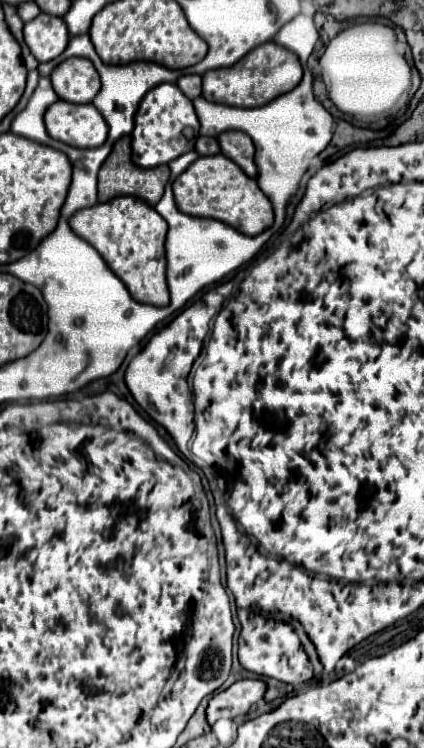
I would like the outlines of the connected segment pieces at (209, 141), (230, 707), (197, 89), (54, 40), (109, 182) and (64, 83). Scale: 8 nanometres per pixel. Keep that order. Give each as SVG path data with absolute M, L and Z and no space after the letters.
M200 137L196 141L196 151L198 155L216 155L220 153L220 145L218 145L218 139L216 137Z
M242 679L230 685L226 691L216 693L206 709L208 723L214 725L218 719L242 717L248 709L258 703L266 693L266 683L262 679Z
M192 73L192 75L182 75L176 85L186 93L188 99L196 99L202 95L202 77Z
M40 13L24 25L24 41L38 63L56 59L68 45L68 29L64 19Z
M122 137L114 143L112 153L104 161L98 173L98 201L108 201L116 195L136 195L138 199L144 199L150 205L156 205L164 193L164 187L170 179L170 169L168 165L160 165L154 169L144 169L136 167L130 159L130 137Z
M72 57L62 61L50 75L52 87L62 101L92 103L100 91L100 77L88 59Z

